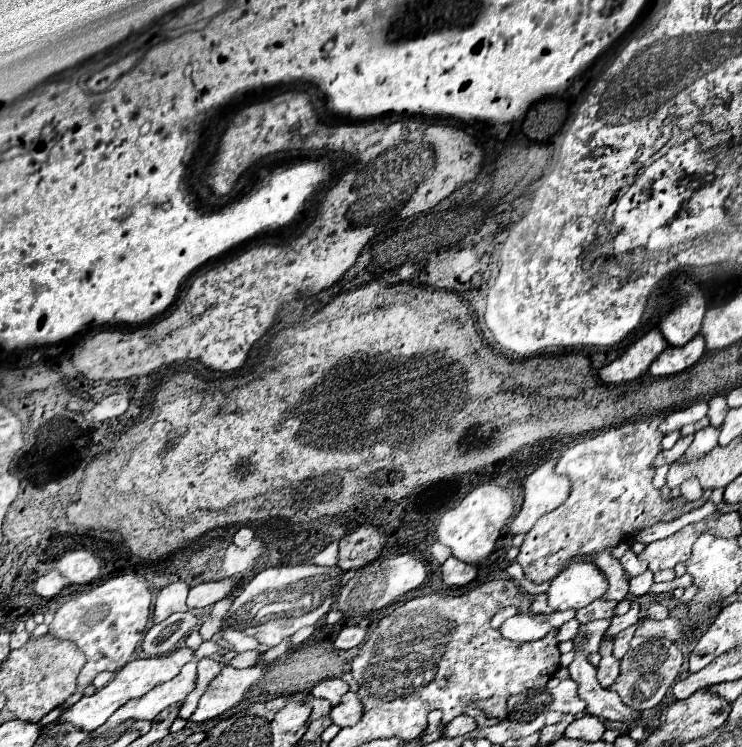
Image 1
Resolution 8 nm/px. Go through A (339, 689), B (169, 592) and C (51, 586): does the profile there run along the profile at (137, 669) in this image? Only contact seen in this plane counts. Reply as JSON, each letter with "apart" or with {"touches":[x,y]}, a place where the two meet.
{"A":"apart","B":"apart","C":"apart"}

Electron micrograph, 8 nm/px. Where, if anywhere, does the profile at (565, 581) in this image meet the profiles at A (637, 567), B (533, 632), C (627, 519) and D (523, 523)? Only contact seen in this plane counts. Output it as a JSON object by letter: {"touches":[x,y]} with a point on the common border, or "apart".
{"A":"apart","B":{"touches":[565,610]},"C":{"touches":[603,574]},"D":"apart"}

